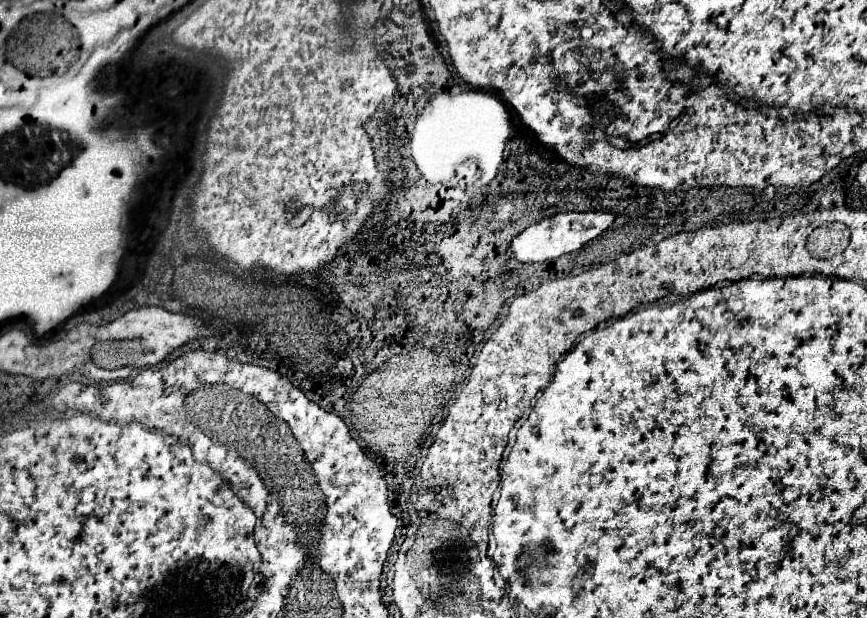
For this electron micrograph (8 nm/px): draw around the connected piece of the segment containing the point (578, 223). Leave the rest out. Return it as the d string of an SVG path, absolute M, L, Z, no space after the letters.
M589 211L589 213L559 213L555 217L543 219L535 225L531 225L529 229L525 229L523 233L519 233L511 245L509 251L511 255L519 261L519 263L537 263L537 261L551 261L561 257L563 253L571 253L577 251L581 245L585 245L587 241L595 239L599 233L603 233L611 223L613 223L615 215L613 213L605 213L605 211Z

